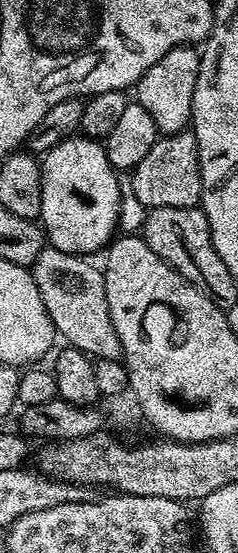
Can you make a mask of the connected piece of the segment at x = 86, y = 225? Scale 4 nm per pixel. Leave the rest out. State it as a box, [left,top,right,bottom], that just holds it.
[40,134,122,254]

